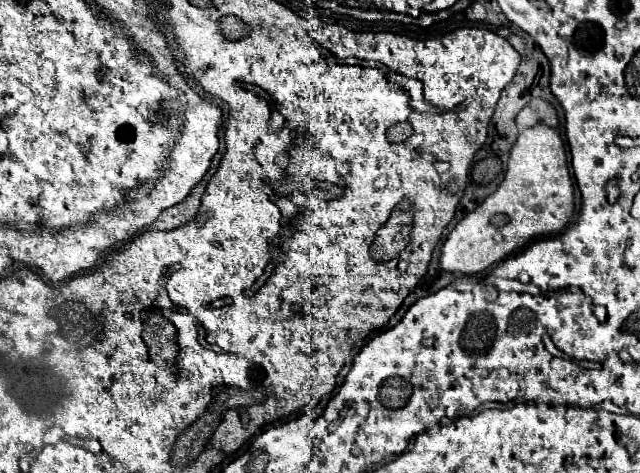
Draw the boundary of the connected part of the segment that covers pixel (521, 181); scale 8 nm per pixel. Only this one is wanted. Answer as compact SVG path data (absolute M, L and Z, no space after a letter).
M545 124L523 128L511 148L503 182L447 236L441 248L441 268L461 274L485 272L517 248L527 246L535 236L563 230L573 212L575 194L561 136Z

